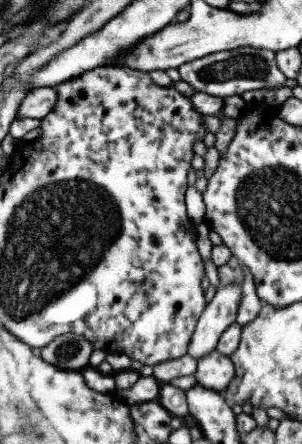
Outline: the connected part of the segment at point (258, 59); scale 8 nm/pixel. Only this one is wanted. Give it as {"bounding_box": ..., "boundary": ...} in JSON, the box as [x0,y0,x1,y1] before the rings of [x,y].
{"bounding_box":[176,46,286,97],"boundary":[[[249,46],[206,54],[179,65],[176,70],[180,80],[187,82],[195,93],[203,92],[219,97],[240,95],[246,90],[281,87],[286,79],[285,75],[277,69],[273,51]]]}

